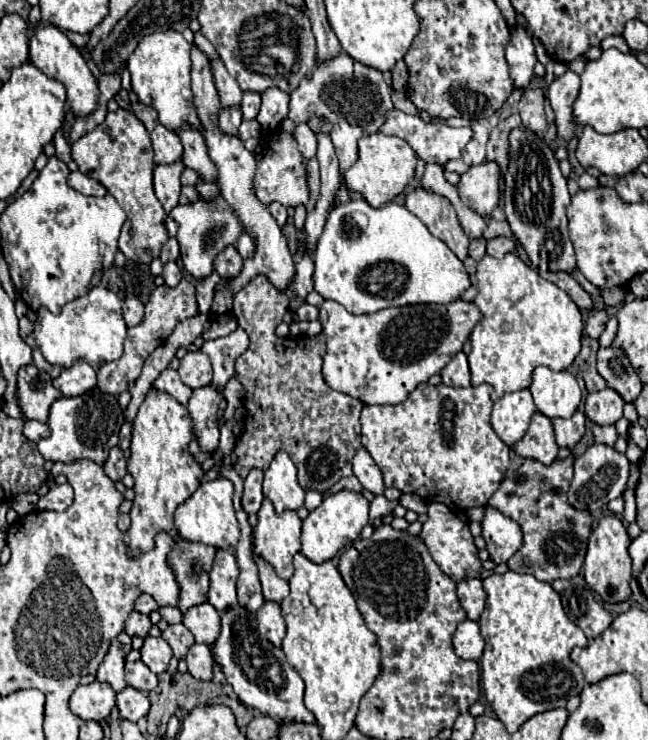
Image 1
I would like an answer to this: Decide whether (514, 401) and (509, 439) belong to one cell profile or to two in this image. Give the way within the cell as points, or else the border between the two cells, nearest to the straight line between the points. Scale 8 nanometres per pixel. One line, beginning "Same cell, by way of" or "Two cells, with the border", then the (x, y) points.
Same cell, by way of (507, 403), (509, 431)

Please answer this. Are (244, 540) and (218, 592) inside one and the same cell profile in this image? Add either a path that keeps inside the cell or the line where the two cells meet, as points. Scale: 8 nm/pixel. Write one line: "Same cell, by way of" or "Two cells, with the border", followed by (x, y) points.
Two cells, with the border (234, 551), (240, 568), (239, 579), (236, 583), (238, 603)

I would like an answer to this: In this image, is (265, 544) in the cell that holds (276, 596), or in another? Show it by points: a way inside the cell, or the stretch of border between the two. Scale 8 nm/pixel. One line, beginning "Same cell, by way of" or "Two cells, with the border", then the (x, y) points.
Two cells, with the border (252, 551), (263, 556), (281, 578), (289, 581)

